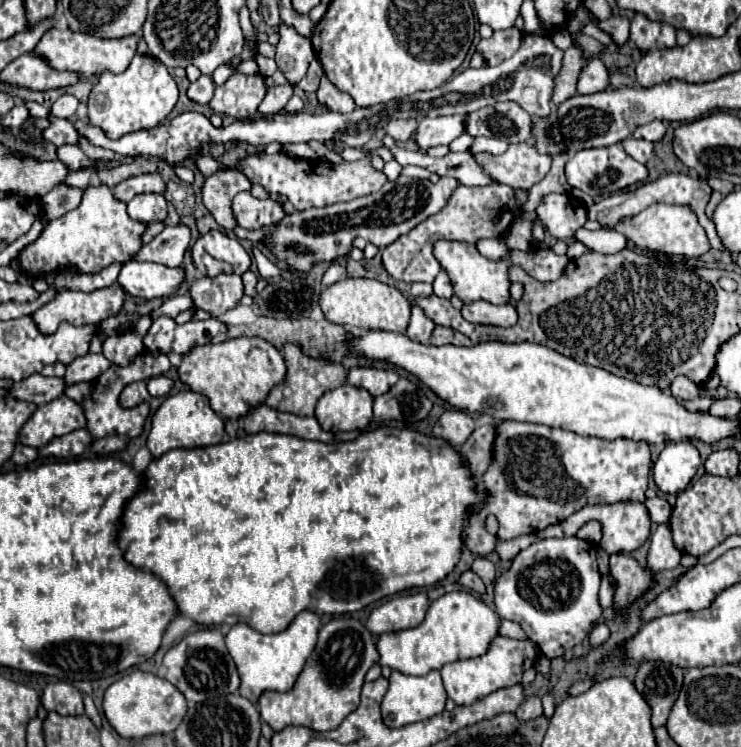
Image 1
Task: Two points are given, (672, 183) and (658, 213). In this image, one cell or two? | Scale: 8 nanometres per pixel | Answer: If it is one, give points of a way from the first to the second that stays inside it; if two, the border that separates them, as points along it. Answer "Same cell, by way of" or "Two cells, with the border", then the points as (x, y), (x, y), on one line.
Two cells, with the border (620, 222), (658, 203), (689, 205), (697, 214), (699, 221)

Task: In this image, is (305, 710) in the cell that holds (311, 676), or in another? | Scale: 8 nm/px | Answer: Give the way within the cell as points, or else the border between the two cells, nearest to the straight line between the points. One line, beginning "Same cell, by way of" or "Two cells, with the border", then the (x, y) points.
Same cell, by way of (301, 705)

